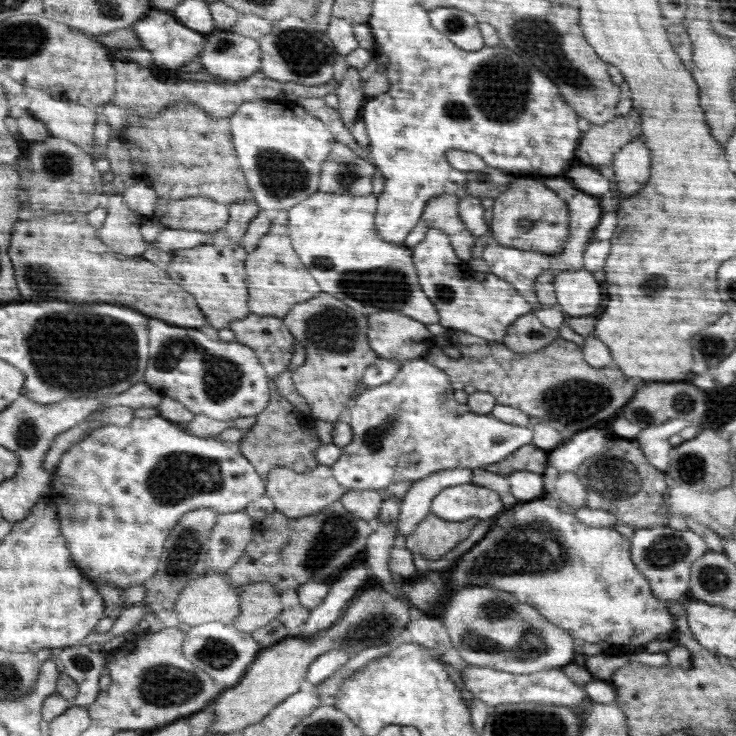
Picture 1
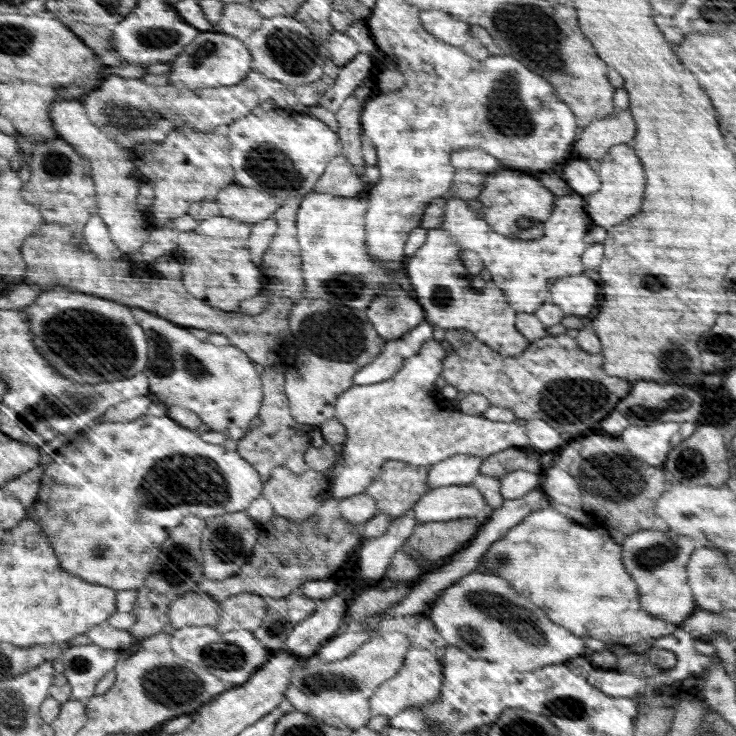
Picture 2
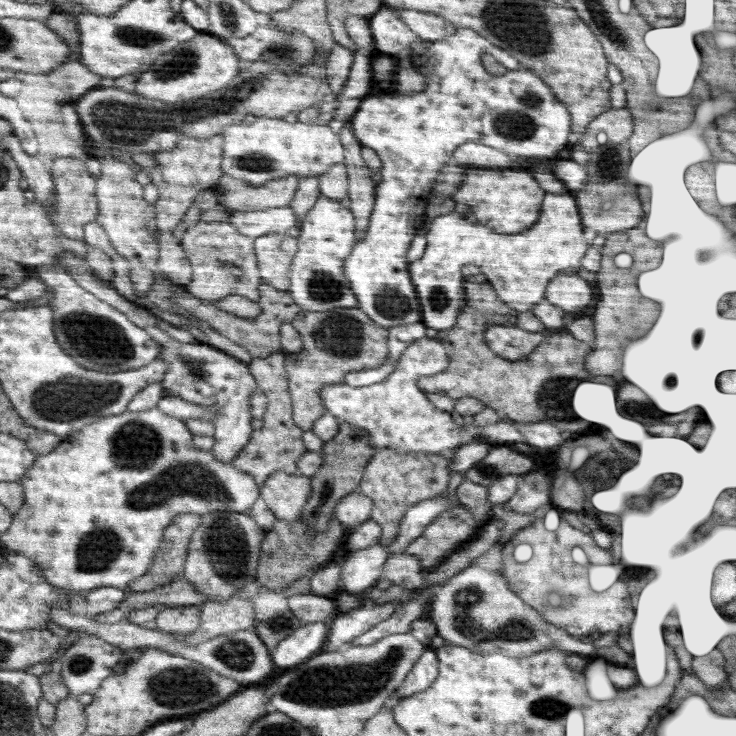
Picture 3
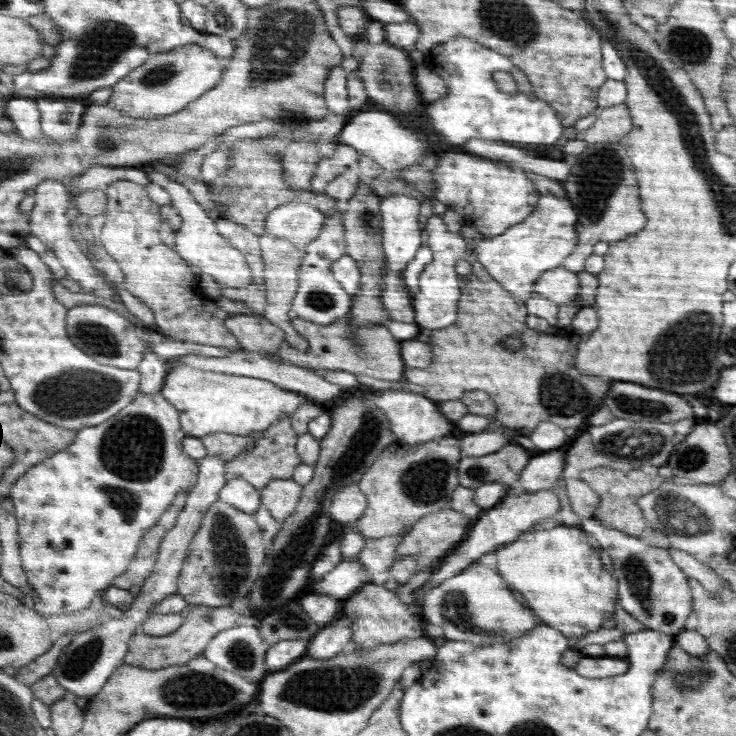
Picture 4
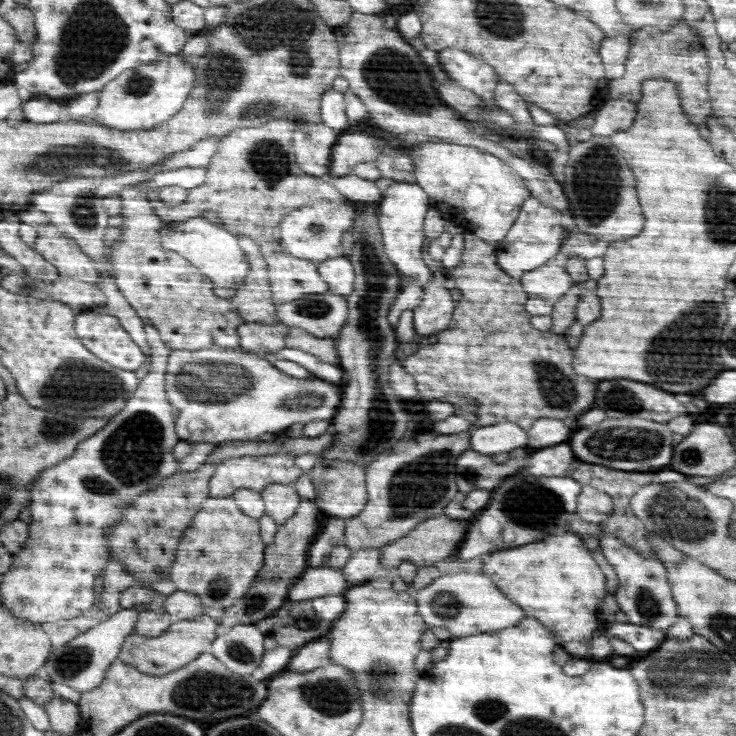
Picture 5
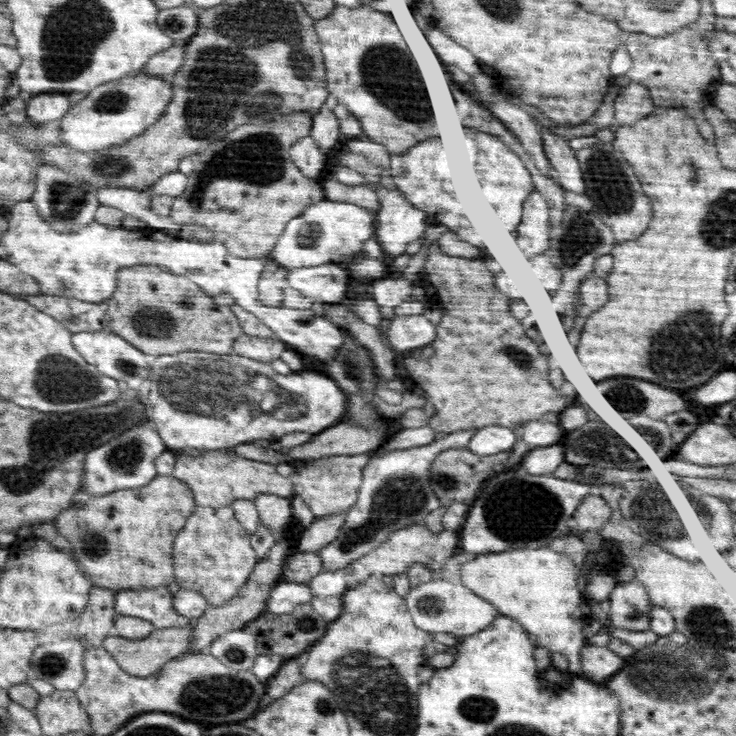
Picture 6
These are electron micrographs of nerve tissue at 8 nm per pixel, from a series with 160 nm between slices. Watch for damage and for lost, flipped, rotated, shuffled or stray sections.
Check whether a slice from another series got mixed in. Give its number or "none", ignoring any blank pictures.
none

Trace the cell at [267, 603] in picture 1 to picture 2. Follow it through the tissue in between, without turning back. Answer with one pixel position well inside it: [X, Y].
[243, 612]

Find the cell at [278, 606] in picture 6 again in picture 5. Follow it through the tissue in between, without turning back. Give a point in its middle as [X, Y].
[316, 583]

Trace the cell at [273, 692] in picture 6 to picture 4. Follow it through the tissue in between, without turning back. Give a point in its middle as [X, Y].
[333, 640]

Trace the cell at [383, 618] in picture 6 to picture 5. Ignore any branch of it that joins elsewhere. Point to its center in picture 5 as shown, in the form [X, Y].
[378, 637]

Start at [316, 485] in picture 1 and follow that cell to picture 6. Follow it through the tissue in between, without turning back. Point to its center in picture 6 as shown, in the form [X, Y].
[274, 512]

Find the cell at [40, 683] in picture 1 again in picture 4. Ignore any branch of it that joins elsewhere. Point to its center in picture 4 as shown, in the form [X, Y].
[1, 706]

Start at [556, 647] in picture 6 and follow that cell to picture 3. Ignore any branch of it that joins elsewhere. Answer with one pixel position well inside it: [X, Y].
[557, 568]

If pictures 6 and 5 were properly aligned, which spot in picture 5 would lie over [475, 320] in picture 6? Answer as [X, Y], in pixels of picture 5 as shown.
[487, 314]

